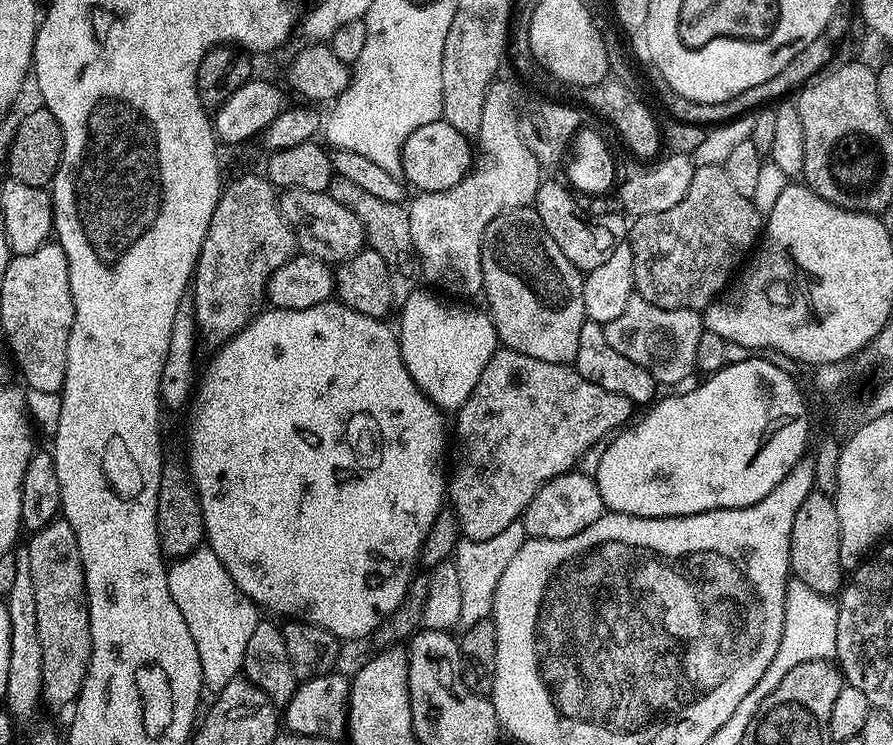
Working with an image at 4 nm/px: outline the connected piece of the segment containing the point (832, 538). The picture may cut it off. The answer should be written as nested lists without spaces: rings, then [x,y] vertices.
[[[817,490],[812,491],[798,506],[798,514],[794,514],[794,526],[788,535],[790,538],[791,575],[797,580],[806,582],[810,590],[818,590],[818,594],[835,597],[841,591],[846,580],[846,570],[838,558],[838,510],[836,501],[831,495]]]

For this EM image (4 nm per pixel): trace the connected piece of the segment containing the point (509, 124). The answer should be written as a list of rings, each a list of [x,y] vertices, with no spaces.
[[[503,78],[497,79],[486,94],[482,110],[482,126],[478,137],[478,159],[471,172],[462,182],[450,190],[421,192],[413,195],[406,211],[410,218],[412,249],[418,257],[418,268],[441,293],[452,298],[479,297],[484,291],[482,278],[482,242],[490,222],[507,212],[529,207],[535,201],[542,183],[542,166],[530,150],[527,139],[522,135],[522,112],[516,109],[516,92]]]

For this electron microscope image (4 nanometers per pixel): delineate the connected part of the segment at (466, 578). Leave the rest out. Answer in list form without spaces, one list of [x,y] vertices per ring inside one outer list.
[[[523,521],[511,523],[506,530],[494,534],[491,538],[469,540],[462,538],[456,544],[452,563],[458,570],[461,585],[462,611],[459,614],[459,625],[465,629],[480,620],[487,619],[492,612],[493,596],[497,592],[498,581],[502,578],[502,571],[506,570],[510,561],[518,554],[528,537],[525,534]]]

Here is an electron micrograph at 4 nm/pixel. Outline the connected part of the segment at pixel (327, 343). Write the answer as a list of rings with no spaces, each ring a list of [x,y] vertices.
[[[329,302],[329,303],[327,303],[327,304],[319,304],[319,305],[318,305],[318,306],[306,306],[306,310],[286,310],[286,309],[285,309],[285,308],[274,308],[274,307],[269,307],[269,308],[268,308],[268,309],[267,309],[267,310],[264,310],[264,311],[261,311],[261,313],[260,313],[260,315],[258,315],[258,316],[255,316],[255,318],[253,318],[253,320],[252,320],[252,321],[250,321],[250,323],[249,323],[249,324],[248,324],[248,325],[247,325],[247,326],[245,326],[245,327],[244,327],[244,329],[243,329],[243,330],[241,330],[241,331],[240,331],[240,332],[239,332],[239,334],[238,334],[238,335],[237,335],[237,336],[231,336],[231,338],[230,338],[230,339],[228,339],[228,341],[227,341],[227,342],[225,342],[225,343],[224,343],[224,344],[221,344],[221,345],[219,345],[219,348],[218,348],[218,351],[217,351],[217,352],[220,352],[220,353],[218,353],[218,354],[217,354],[217,356],[216,356],[216,357],[214,357],[214,358],[213,358],[213,360],[212,360],[212,361],[210,361],[210,362],[209,362],[209,364],[208,364],[208,369],[206,369],[206,370],[205,370],[205,372],[202,372],[202,375],[201,375],[201,376],[200,376],[200,377],[199,377],[199,380],[198,380],[198,387],[197,387],[197,388],[196,388],[196,389],[195,389],[195,392],[194,392],[194,400],[195,400],[195,403],[197,403],[197,402],[198,402],[198,403],[200,403],[200,405],[198,405],[198,406],[197,406],[197,408],[196,408],[196,417],[194,417],[194,418],[193,418],[193,420],[192,420],[192,433],[190,433],[190,434],[189,434],[189,436],[188,436],[188,460],[187,460],[187,459],[186,459],[186,467],[187,467],[187,469],[188,469],[188,471],[189,471],[189,473],[190,473],[190,475],[191,475],[191,478],[192,478],[192,487],[193,487],[193,488],[195,488],[195,489],[196,489],[196,494],[197,494],[197,496],[199,496],[199,497],[200,497],[200,509],[201,509],[201,510],[202,510],[202,518],[203,518],[203,519],[204,519],[204,534],[205,534],[205,537],[206,537],[206,544],[207,544],[207,547],[209,547],[209,548],[211,548],[211,549],[212,549],[212,552],[213,552],[213,553],[214,553],[214,554],[218,554],[218,562],[222,562],[222,566],[226,566],[226,570],[227,570],[227,571],[228,571],[228,572],[229,572],[229,573],[230,573],[230,575],[232,575],[232,577],[233,577],[233,578],[234,578],[234,582],[235,582],[235,583],[236,583],[236,585],[237,585],[237,586],[238,586],[238,588],[239,588],[239,590],[240,590],[240,592],[241,592],[241,593],[242,593],[242,594],[246,594],[246,595],[247,595],[247,596],[248,596],[248,597],[249,597],[249,598],[250,598],[250,599],[252,599],[252,601],[253,601],[253,602],[254,602],[254,603],[255,603],[255,604],[256,604],[256,605],[257,605],[257,606],[259,606],[259,607],[260,607],[260,608],[261,608],[261,609],[264,609],[264,610],[267,610],[267,608],[269,608],[269,610],[270,610],[270,611],[272,611],[272,612],[277,612],[277,614],[276,614],[276,613],[272,613],[272,614],[275,614],[275,615],[276,615],[276,616],[277,616],[277,617],[280,617],[280,616],[284,616],[284,617],[283,617],[283,618],[303,618],[303,619],[304,619],[304,620],[305,620],[305,621],[306,621],[306,622],[310,622],[310,623],[311,623],[311,624],[313,624],[313,625],[314,625],[314,626],[322,626],[322,630],[330,630],[330,634],[334,634],[334,635],[335,635],[335,636],[336,636],[336,637],[337,637],[337,638],[339,638],[339,639],[340,639],[340,640],[341,640],[341,641],[344,641],[344,642],[347,642],[347,640],[360,640],[360,639],[362,639],[362,638],[363,638],[363,636],[368,636],[368,635],[370,635],[370,634],[371,634],[371,632],[372,632],[372,631],[374,631],[374,630],[375,630],[375,628],[376,628],[376,627],[378,627],[378,626],[379,626],[379,624],[380,624],[380,623],[382,623],[382,622],[383,622],[383,620],[388,620],[388,619],[390,619],[390,618],[391,618],[391,616],[392,616],[392,615],[394,615],[394,614],[395,614],[395,612],[396,612],[396,611],[398,611],[398,610],[399,610],[399,608],[400,608],[400,603],[402,603],[402,602],[403,602],[403,600],[404,600],[404,599],[406,599],[406,598],[407,598],[407,596],[408,596],[408,587],[410,587],[410,586],[411,586],[411,584],[412,584],[412,575],[414,575],[414,574],[415,574],[415,572],[416,572],[416,568],[417,568],[417,569],[418,569],[418,565],[419,565],[419,564],[420,564],[420,554],[421,554],[421,552],[423,552],[423,550],[424,550],[424,543],[425,543],[425,542],[426,542],[426,541],[427,541],[427,540],[428,540],[428,536],[429,536],[429,535],[430,535],[430,533],[431,533],[431,532],[432,532],[432,527],[433,527],[433,526],[434,526],[434,522],[435,522],[435,521],[436,521],[436,519],[437,519],[437,518],[438,518],[438,514],[439,514],[439,513],[440,513],[440,509],[441,509],[441,508],[443,508],[443,507],[445,507],[445,504],[446,504],[446,468],[445,468],[445,472],[444,472],[444,419],[446,419],[446,416],[445,416],[445,413],[444,413],[444,412],[443,412],[443,411],[441,411],[441,409],[439,409],[439,408],[437,408],[437,406],[436,406],[436,404],[435,404],[435,402],[434,402],[434,401],[433,401],[433,400],[431,400],[431,398],[430,398],[430,397],[428,397],[428,395],[427,395],[427,394],[425,394],[425,392],[423,392],[423,391],[422,391],[422,390],[421,390],[421,389],[420,389],[420,388],[419,388],[419,387],[418,387],[418,385],[416,385],[416,383],[415,383],[415,382],[414,382],[414,378],[410,378],[410,370],[406,370],[406,362],[405,362],[405,361],[404,361],[404,359],[403,359],[403,358],[402,358],[402,354],[401,354],[401,353],[400,353],[400,341],[399,341],[399,339],[398,339],[398,336],[397,336],[397,333],[396,333],[396,332],[395,332],[395,331],[393,331],[393,329],[392,329],[392,332],[391,332],[391,330],[390,330],[390,329],[388,329],[388,328],[387,328],[387,326],[386,326],[386,325],[387,325],[387,323],[385,323],[385,321],[384,321],[384,320],[375,320],[375,319],[374,319],[374,318],[370,318],[370,317],[369,317],[369,316],[367,316],[367,315],[366,315],[366,314],[358,314],[358,310],[350,310],[350,309],[349,309],[349,308],[347,308],[347,307],[346,307],[346,306],[345,306],[345,305],[344,305],[344,304],[342,304],[342,303],[339,303],[339,302]]]

